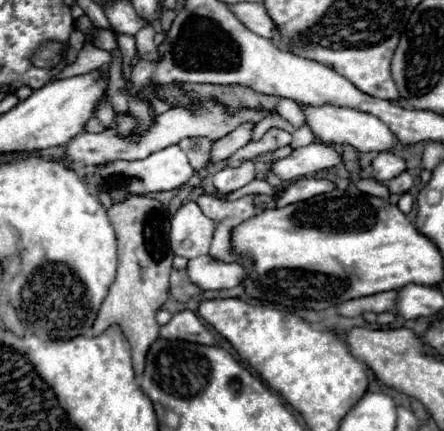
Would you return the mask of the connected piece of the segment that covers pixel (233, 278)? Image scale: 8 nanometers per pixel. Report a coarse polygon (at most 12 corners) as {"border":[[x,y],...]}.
{"border":[[210,255],[188,261],[190,283],[204,291],[236,287],[242,263],[220,263]]}

